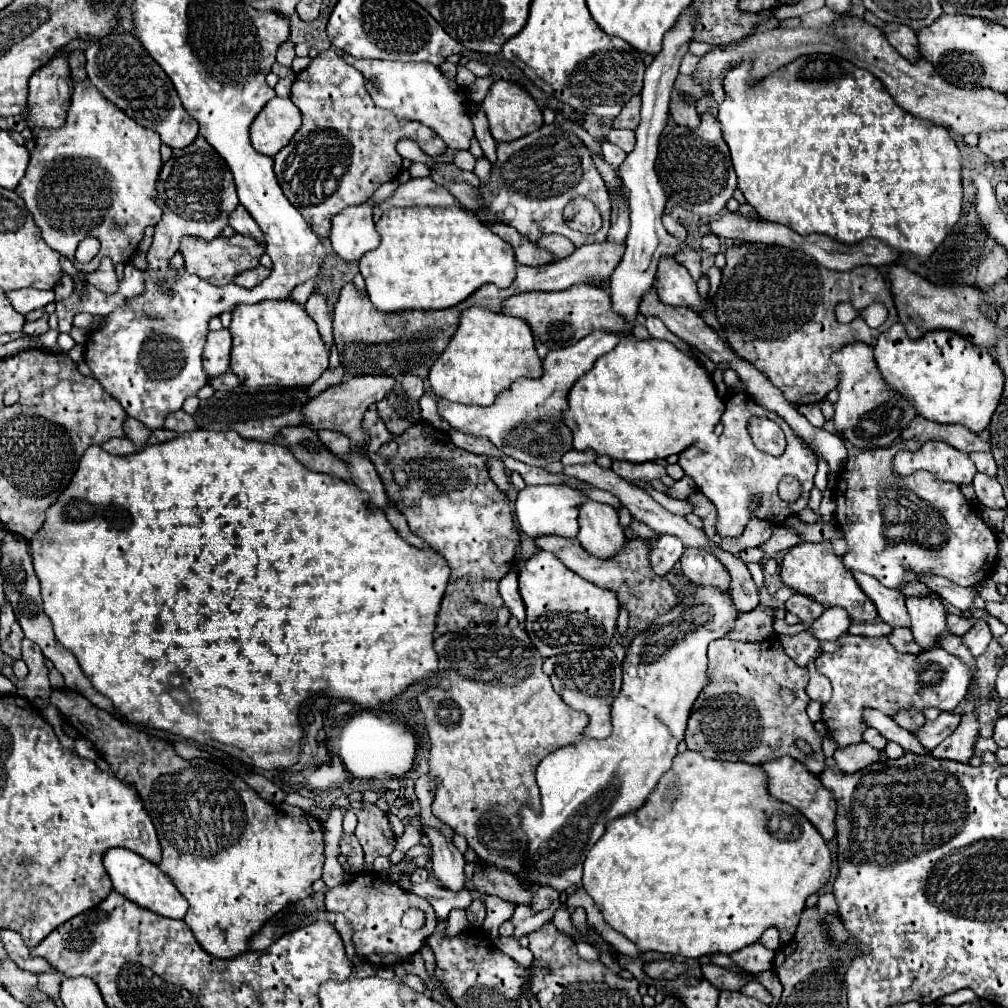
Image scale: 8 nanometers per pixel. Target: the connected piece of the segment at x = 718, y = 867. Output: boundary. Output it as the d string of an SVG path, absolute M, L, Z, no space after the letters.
M686 750L684 754L678 754L674 758L674 766L658 780L656 788L652 790L644 806L640 806L634 814L620 816L608 822L604 836L592 846L592 850L586 856L582 882L584 882L584 890L592 896L592 900L604 914L604 920L614 930L630 938L638 946L638 950L654 950L662 954L682 954L686 958L700 958L716 952L732 954L736 950L742 950L758 942L762 932L768 928L778 928L778 930L786 930L788 934L794 934L798 928L806 898L826 886L826 882L830 880L830 870L832 870L832 854L824 838L804 814L794 810L786 802L780 802L774 796L770 796L768 776L762 770L762 766L752 766L746 762L710 760L710 758L704 758L700 752Z

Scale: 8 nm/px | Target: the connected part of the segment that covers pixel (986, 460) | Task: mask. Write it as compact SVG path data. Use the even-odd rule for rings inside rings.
M972 452L970 458L976 464L978 472L984 472L988 476L996 476L996 462L990 452Z

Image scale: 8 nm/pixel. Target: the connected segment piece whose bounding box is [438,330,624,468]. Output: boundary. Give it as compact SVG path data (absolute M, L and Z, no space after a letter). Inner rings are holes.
M596 330L574 346L550 350L544 358L544 374L540 378L520 378L508 390L500 392L490 406L466 406L450 400L438 402L438 412L452 428L462 430L472 436L486 436L500 448L506 456L512 456L524 464L546 468L548 464L560 460L568 450L572 450L572 432L564 422L564 412L568 408L568 392L574 382L586 374L596 358L610 352L624 334L612 334Z

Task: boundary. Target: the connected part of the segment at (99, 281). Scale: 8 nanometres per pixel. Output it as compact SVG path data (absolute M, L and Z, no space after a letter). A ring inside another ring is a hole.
M104 258L98 270L87 275L87 282L104 292L104 294L114 294L118 290L118 278L112 261Z

